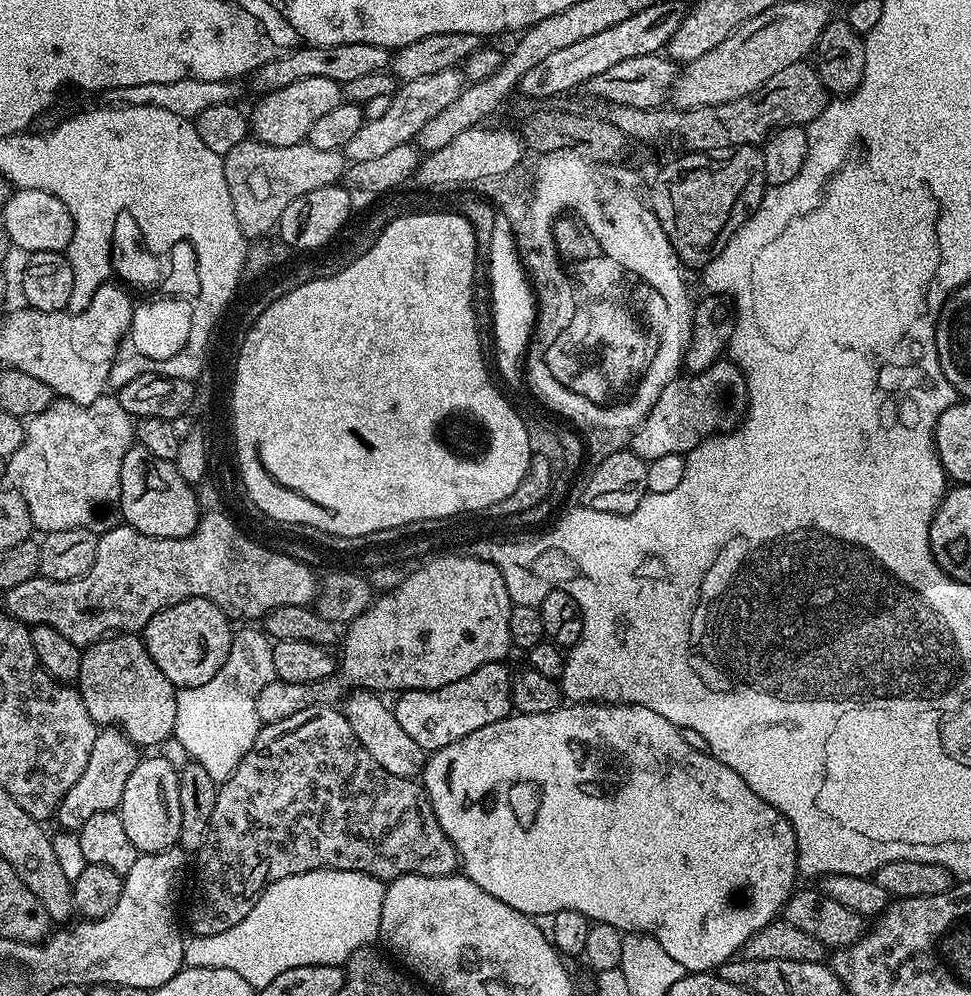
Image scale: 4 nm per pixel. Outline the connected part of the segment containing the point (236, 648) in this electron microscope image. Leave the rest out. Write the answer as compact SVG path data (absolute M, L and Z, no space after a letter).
M237 627L222 670L218 670L210 682L202 682L202 686L177 691L175 743L180 743L206 774L217 778L231 776L256 740L262 727L256 699L260 691L276 679L272 646L268 633L259 627Z

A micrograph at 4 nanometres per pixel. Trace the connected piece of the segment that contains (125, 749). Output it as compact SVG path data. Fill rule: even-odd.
M111 726L101 727L94 738L94 747L90 749L90 762L86 762L86 770L82 770L82 778L78 778L74 786L70 786L70 794L66 794L66 798L62 798L62 802L56 807L55 823L60 823L59 827L64 830L79 830L93 814L117 811L122 802L122 790L126 790L126 778L130 778L134 766L138 766L141 759L141 749L130 742L124 732Z

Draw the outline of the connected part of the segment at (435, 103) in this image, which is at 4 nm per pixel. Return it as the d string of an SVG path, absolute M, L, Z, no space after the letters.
M455 68L430 74L426 78L414 78L414 82L401 83L396 95L392 97L392 105L390 110L386 110L385 116L365 120L362 130L358 130L358 134L354 134L350 142L346 142L346 146L342 149L345 157L353 164L367 162L370 158L379 158L389 150L394 150L394 146L413 143L418 130L422 130L422 126L426 126L426 122L430 122L434 114L446 110L446 106L450 106L454 98L458 98L464 87L466 87L465 77Z

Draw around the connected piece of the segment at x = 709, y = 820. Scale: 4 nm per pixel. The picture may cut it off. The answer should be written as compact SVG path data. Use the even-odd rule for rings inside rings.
M568 702L546 714L522 714L521 712L510 714L498 722L490 722L490 726L482 726L482 730L474 730L474 734L466 734L462 738L458 738L458 742L450 742L450 746L442 746L437 752L431 753L424 762L422 783L424 793L430 798L432 809L438 818L438 826L442 826L446 838L450 838L454 850L460 856L463 875L478 886L482 886L482 890L486 890L486 894L494 894L494 898L498 898L498 902L506 902L506 906L514 906L514 910L533 918L541 918L540 916L548 918L558 910L578 910L578 914L582 914L587 920L614 926L619 932L647 934L658 942L662 942L662 950L666 950L666 954L670 954L670 958L674 958L674 962L682 962L685 973L688 974L719 970L727 960L733 959L754 933L762 930L770 921L777 919L783 913L784 905L787 904L797 887L798 869L796 867L794 826L790 826L788 819L778 809L770 806L762 798L758 798L758 794L754 794L754 790L750 790L750 786L746 786L746 782L742 782L742 774L734 774L734 770L730 770L730 766L726 766L708 752L694 750L694 746L689 746L686 738L682 738L680 728L674 726L674 722L666 722L666 718L662 718L662 714L654 714L654 710L646 710L646 706L609 704L607 702Z

